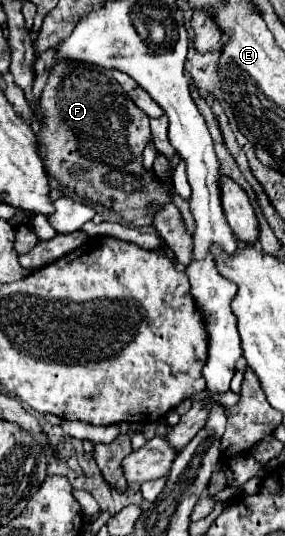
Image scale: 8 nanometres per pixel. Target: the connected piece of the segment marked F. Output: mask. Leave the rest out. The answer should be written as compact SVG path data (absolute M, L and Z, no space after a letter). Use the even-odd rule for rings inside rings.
M56 61L48 71L48 81L40 95L44 123L40 125L40 143L46 153L44 167L62 187L74 191L88 205L112 207L128 225L146 227L154 223L154 205L172 201L172 187L142 165L142 149L150 141L150 119L122 91L110 69L80 61Z

